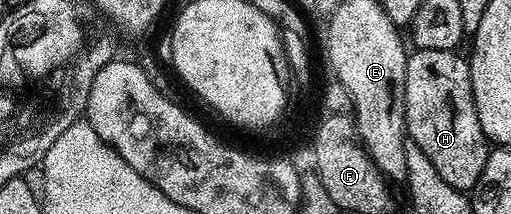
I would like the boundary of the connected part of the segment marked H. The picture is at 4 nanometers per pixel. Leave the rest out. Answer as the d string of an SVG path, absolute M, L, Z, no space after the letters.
M417 49L410 52L405 58L405 128L407 130L408 140L413 141L423 151L423 155L427 155L427 159L431 159L431 163L435 163L435 171L439 171L439 175L443 175L443 179L447 179L447 183L451 183L451 187L462 191L472 191L477 186L479 175L483 175L483 167L487 163L491 152L491 142L485 136L483 127L479 123L479 115L475 111L475 103L473 102L473 88L471 87L471 75L469 74L469 63L464 56L460 57L460 52L444 49L443 51L431 51L430 49Z

